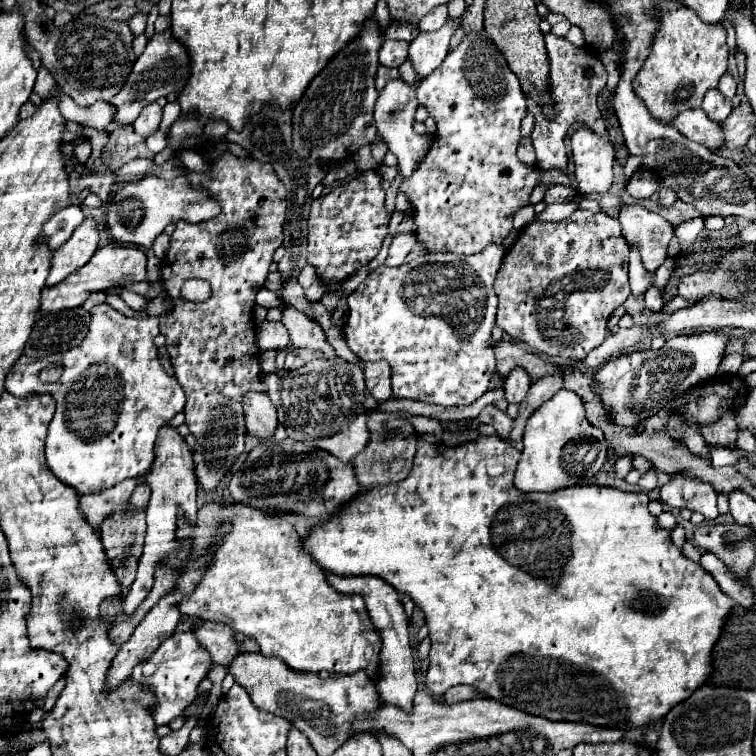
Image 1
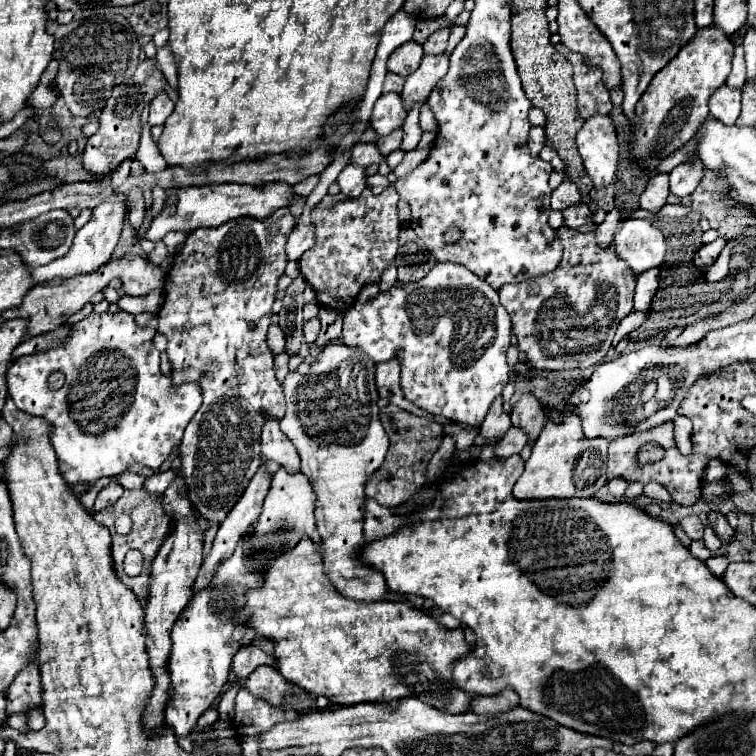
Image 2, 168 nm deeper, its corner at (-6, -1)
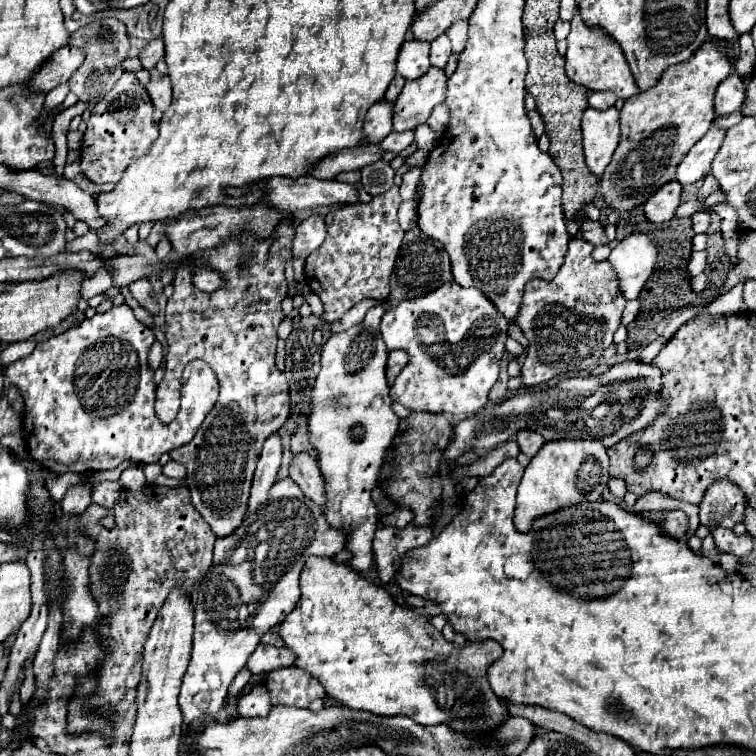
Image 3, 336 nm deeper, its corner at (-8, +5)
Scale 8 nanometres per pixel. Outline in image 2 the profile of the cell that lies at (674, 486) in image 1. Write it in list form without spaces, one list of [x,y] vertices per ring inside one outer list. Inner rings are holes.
[[[716,512],[716,524],[714,524],[714,530],[716,530],[716,534],[720,534],[720,540],[730,540],[732,534],[734,534],[734,528],[728,524],[726,516],[720,514],[720,512]]]

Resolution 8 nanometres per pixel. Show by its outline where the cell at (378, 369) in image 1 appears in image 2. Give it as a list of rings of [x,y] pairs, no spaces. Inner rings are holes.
[[[388,360],[388,362],[380,362],[376,364],[376,388],[378,394],[382,398],[386,398],[390,404],[396,404],[404,410],[418,410],[412,404],[406,402],[406,398],[402,396],[402,388],[400,388],[400,364],[398,360]]]

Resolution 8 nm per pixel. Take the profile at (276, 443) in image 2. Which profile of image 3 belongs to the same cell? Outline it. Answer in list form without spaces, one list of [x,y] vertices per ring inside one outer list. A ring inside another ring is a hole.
[[[294,454],[294,460],[290,464],[290,478],[300,486],[300,490],[314,500],[318,506],[326,506],[324,500],[324,480],[320,474],[320,468],[316,466],[316,460],[310,454]]]

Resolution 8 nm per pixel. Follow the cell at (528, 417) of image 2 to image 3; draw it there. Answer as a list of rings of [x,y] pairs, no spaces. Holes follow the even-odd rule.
[[[522,430],[522,432],[518,432],[516,442],[518,442],[518,446],[520,446],[520,452],[522,452],[522,454],[526,454],[528,458],[534,458],[534,456],[536,456],[536,452],[544,446],[544,442],[546,442],[546,440],[544,440],[540,434],[536,434],[536,432]]]

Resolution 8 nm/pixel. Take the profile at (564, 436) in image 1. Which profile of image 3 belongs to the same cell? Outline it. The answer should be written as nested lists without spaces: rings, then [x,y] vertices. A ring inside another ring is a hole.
[[[588,440],[546,442],[526,466],[524,478],[520,482],[516,498],[516,516],[514,516],[516,530],[530,532],[532,522],[544,514],[552,514],[560,508],[568,508],[580,502],[600,500],[608,478],[610,478],[608,454],[602,442],[588,442]]]

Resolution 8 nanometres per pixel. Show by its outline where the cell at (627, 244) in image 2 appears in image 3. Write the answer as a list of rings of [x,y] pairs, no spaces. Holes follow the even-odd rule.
[[[648,234],[626,236],[608,256],[616,278],[620,280],[620,292],[626,300],[638,298],[656,264],[656,246]]]

